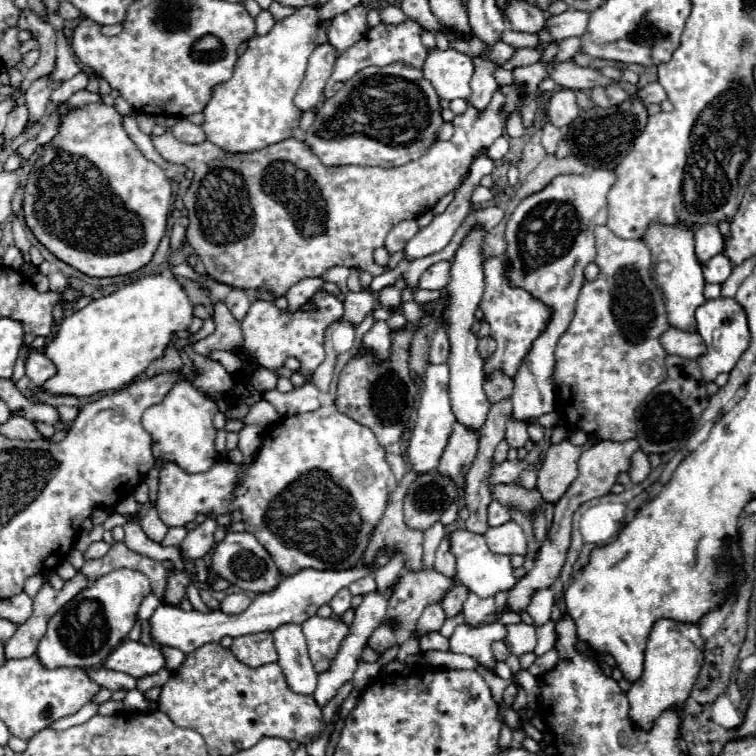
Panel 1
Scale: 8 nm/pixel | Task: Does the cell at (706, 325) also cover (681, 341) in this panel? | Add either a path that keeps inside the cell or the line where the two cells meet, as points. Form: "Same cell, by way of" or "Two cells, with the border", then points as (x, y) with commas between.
Two cells, with the border (697, 331), (703, 337), (704, 343), (707, 345), (707, 354), (701, 356), (697, 361)

